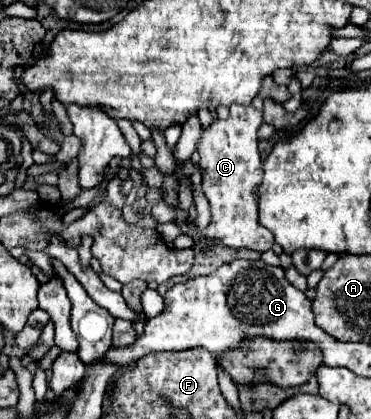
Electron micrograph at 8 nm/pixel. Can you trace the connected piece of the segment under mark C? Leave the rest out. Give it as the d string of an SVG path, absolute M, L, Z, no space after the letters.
M232 105L230 117L226 121L216 119L200 137L198 141L198 153L200 153L200 165L202 165L202 189L210 201L212 209L212 221L204 231L204 237L220 241L222 245L234 247L234 249L254 249L254 251L268 251L274 245L274 235L268 229L262 229L258 225L258 197L256 197L256 185L262 181L262 159L258 151L258 127L262 125L262 113L256 111L252 105Z

